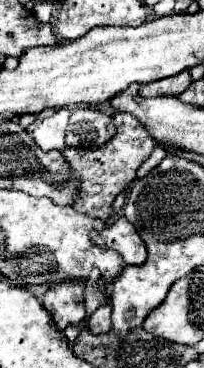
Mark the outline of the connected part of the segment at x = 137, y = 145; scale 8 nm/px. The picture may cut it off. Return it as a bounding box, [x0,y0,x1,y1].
[61,113,155,221]

